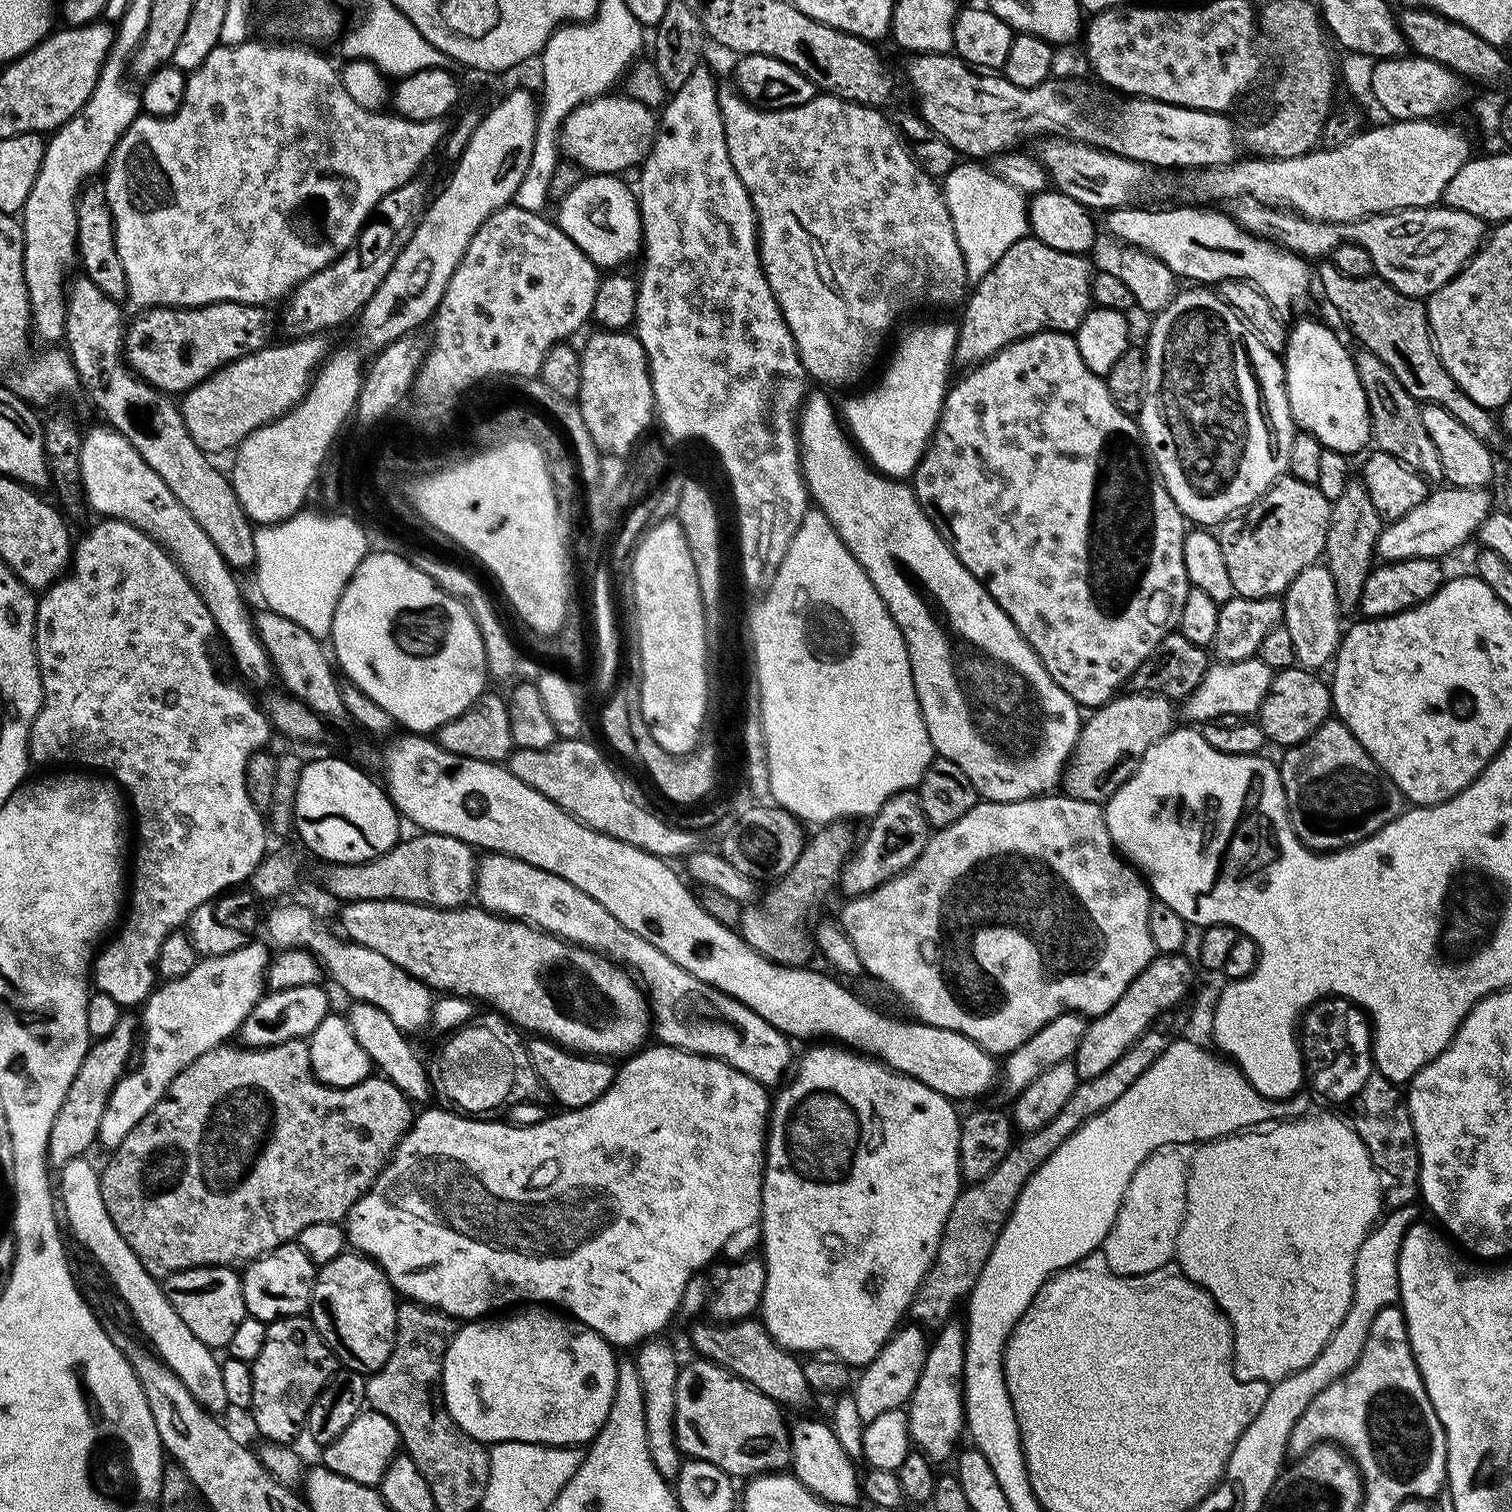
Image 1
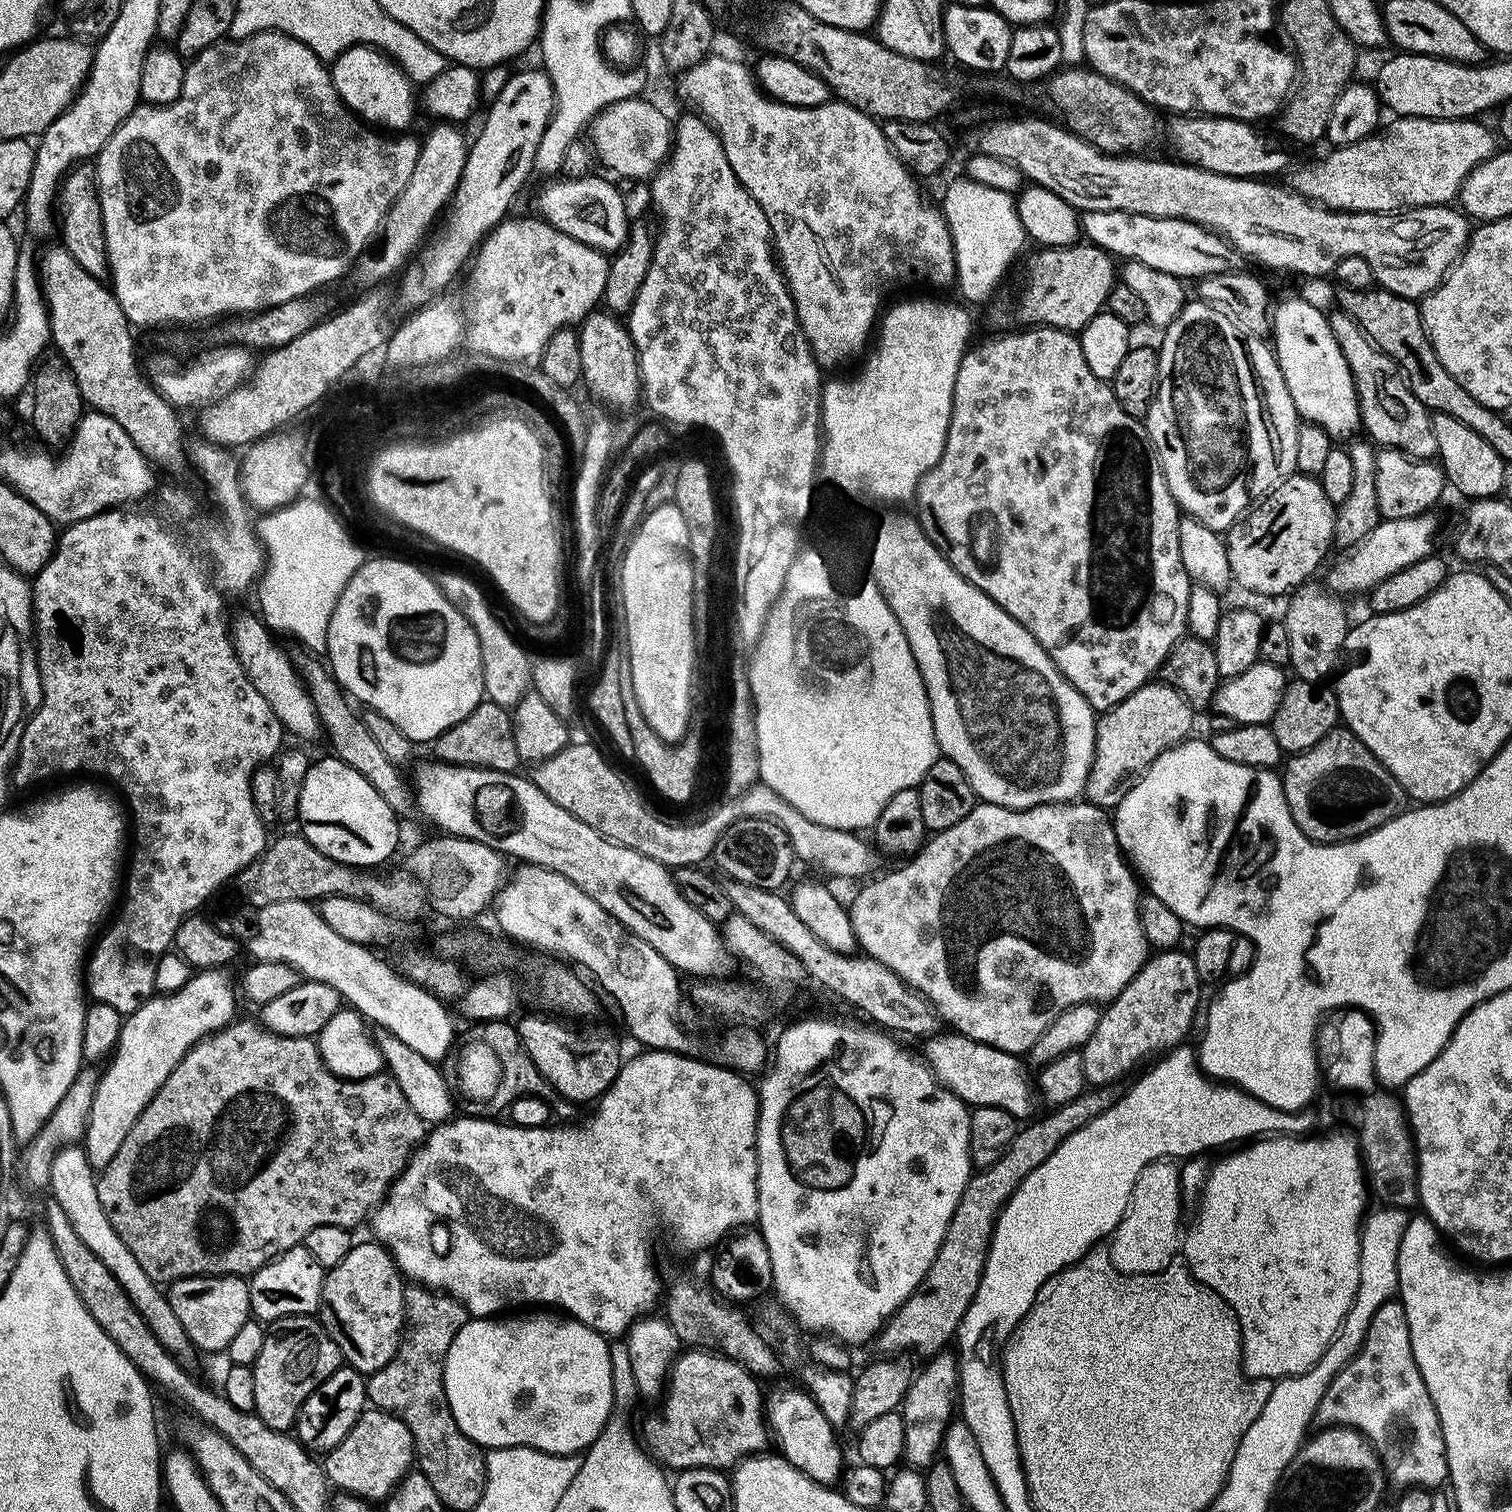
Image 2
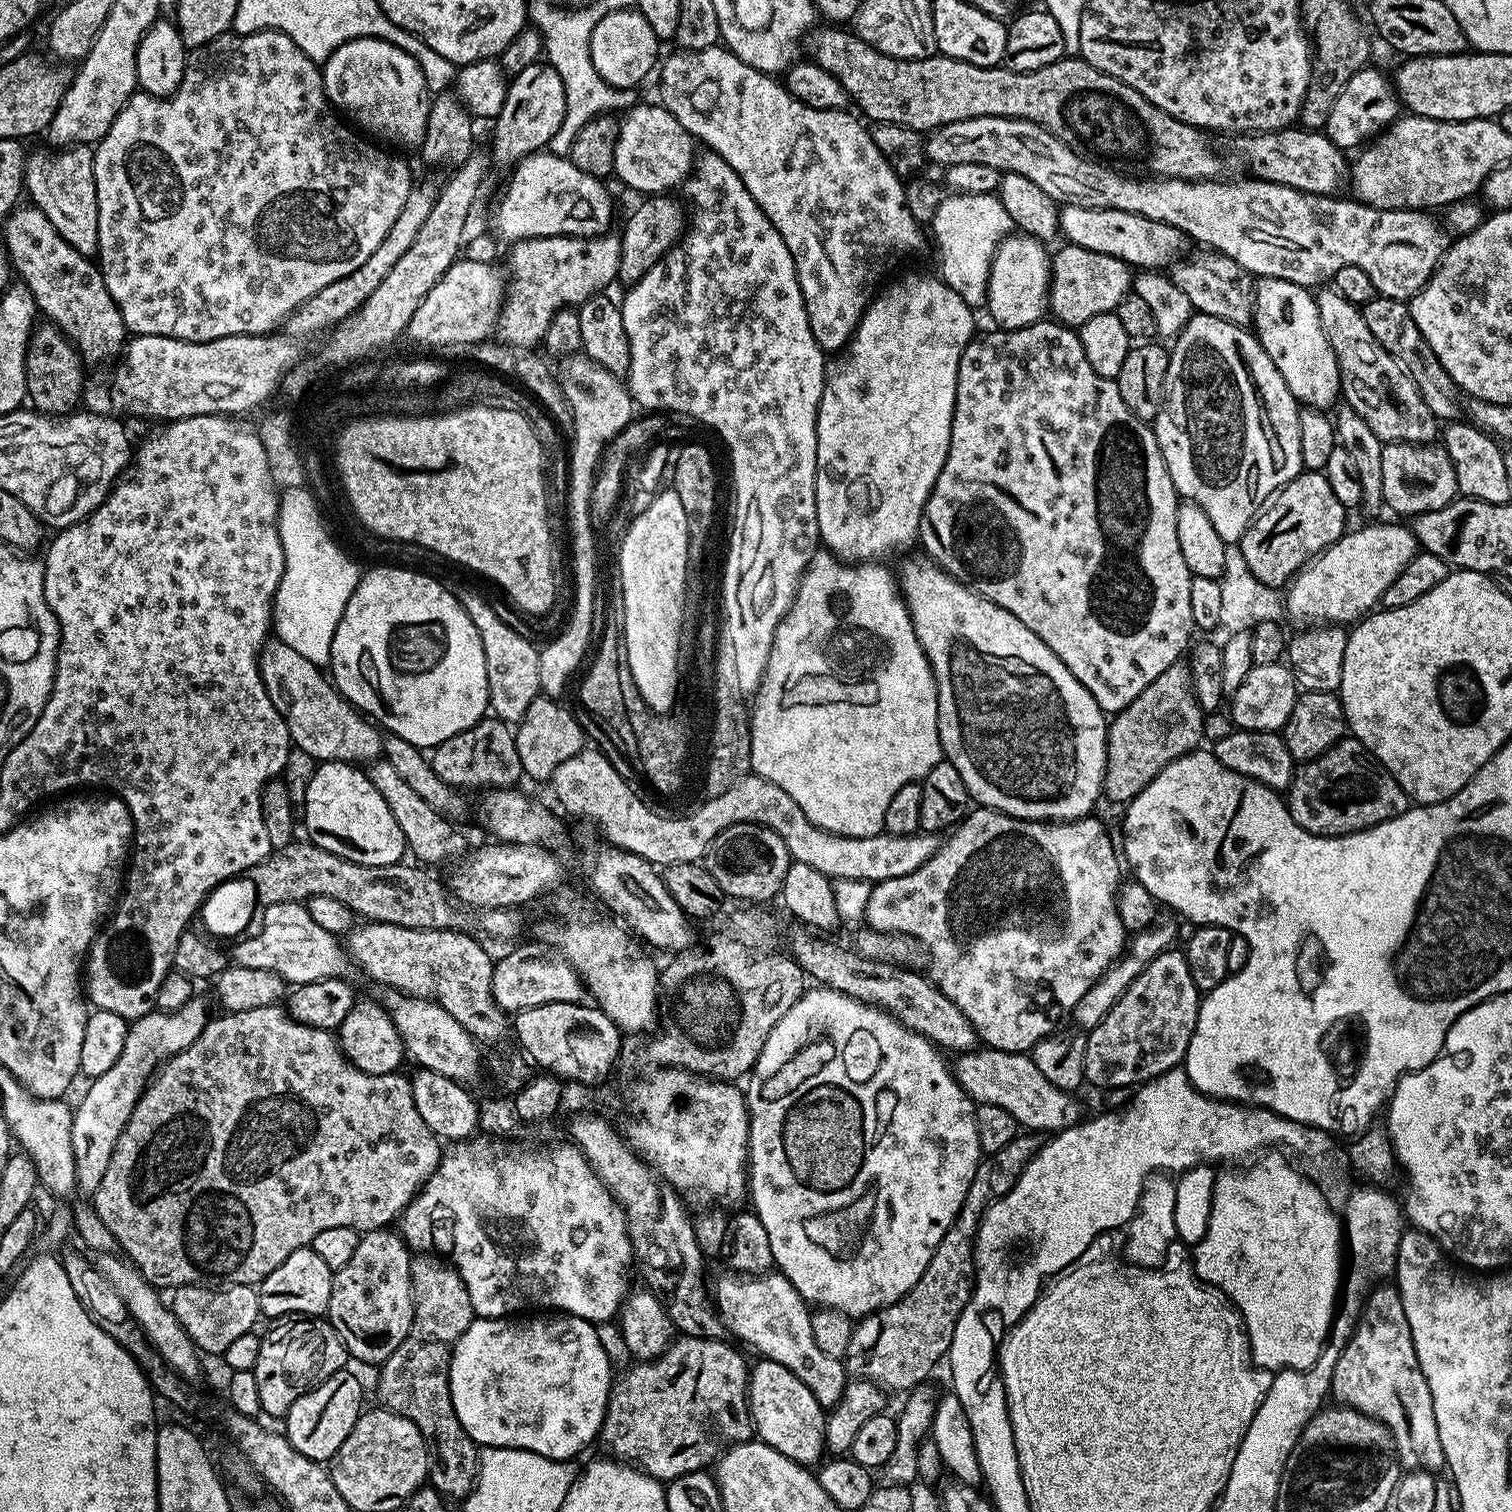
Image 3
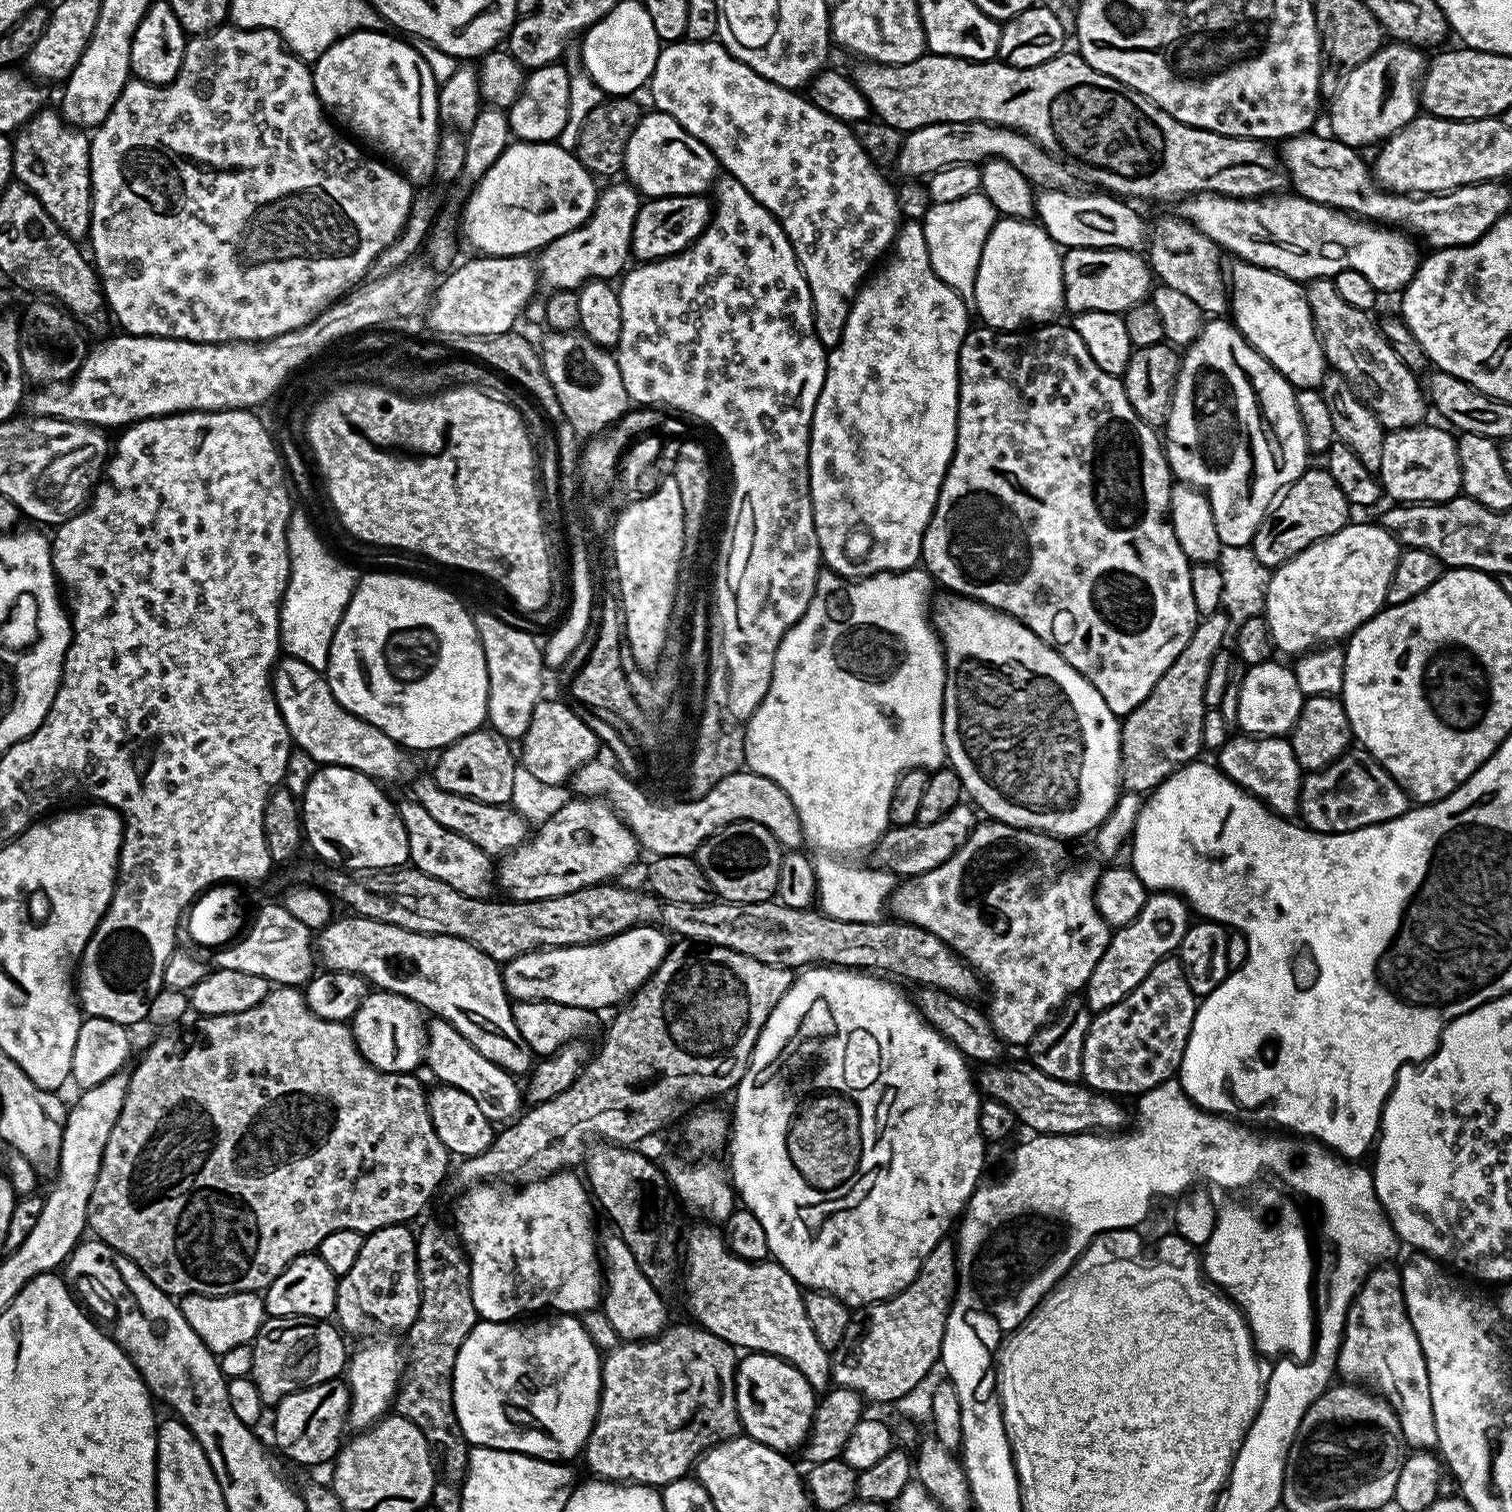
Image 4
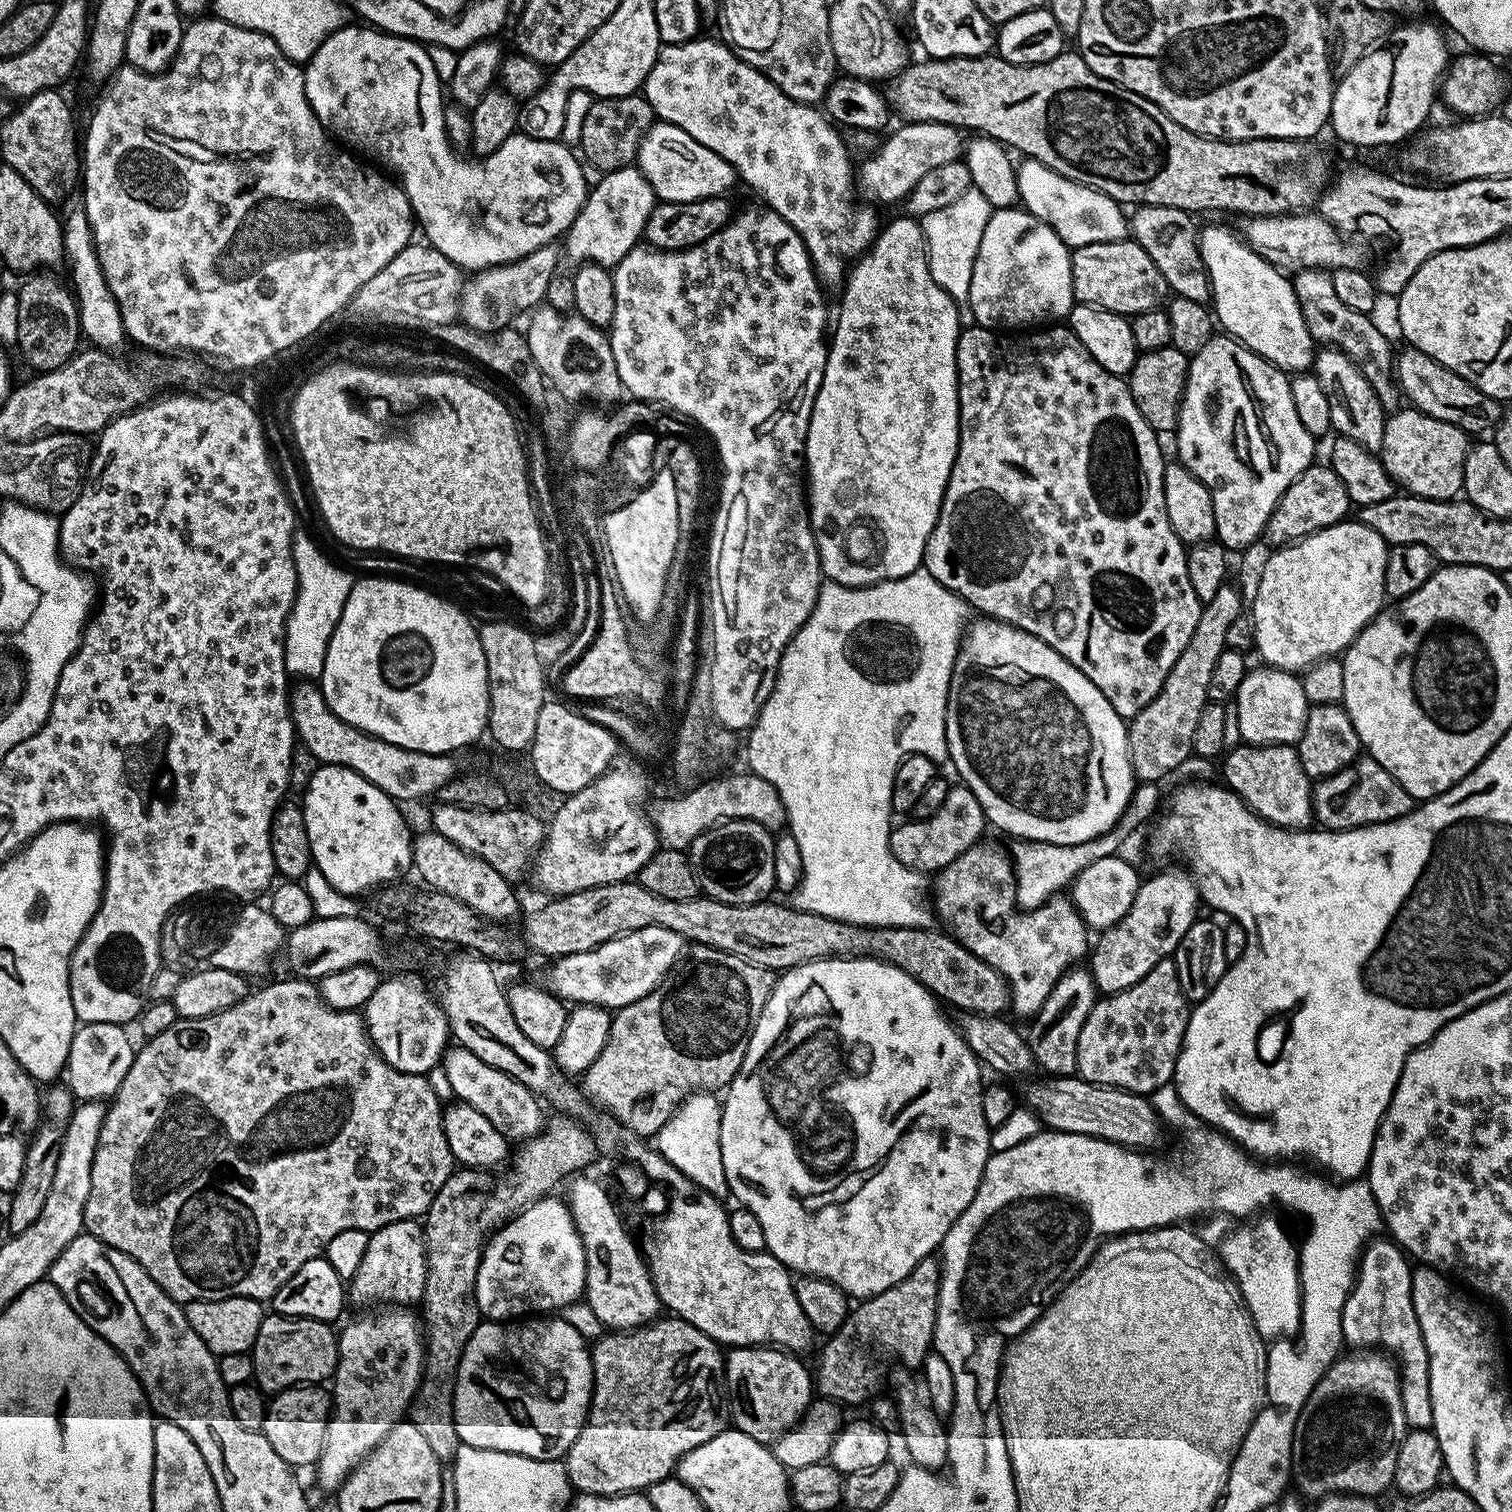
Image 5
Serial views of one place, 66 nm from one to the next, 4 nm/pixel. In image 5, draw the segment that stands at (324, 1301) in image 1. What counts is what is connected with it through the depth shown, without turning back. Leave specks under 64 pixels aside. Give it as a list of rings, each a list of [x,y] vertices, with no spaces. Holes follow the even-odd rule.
[[[419,1219],[399,1220],[382,1226],[369,1235],[362,1266],[358,1266],[358,1274],[354,1274],[347,1285],[347,1299],[356,1304],[376,1304],[372,1306],[384,1306],[389,1302],[396,1306],[419,1305],[426,1290],[427,1257],[424,1226]]]

